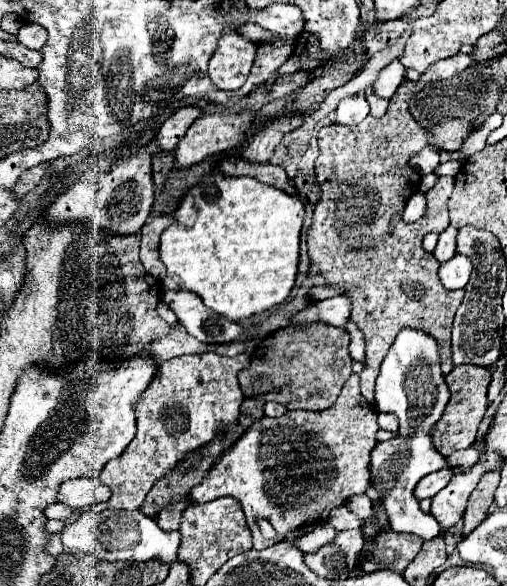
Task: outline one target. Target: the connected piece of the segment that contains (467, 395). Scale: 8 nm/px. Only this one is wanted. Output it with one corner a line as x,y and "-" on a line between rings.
457,365
445,379
451,389
451,401
447,403
443,417
433,427
431,439
433,439
435,449
443,457
449,457
455,449
457,451
467,449
475,443
479,423
485,417
485,411
489,405
487,403
487,389
489,389
489,381
491,381
491,371
487,367
477,367
477,365

